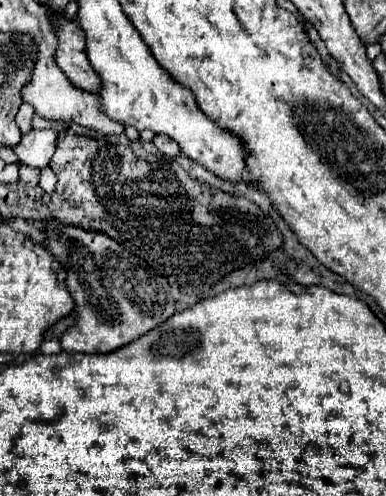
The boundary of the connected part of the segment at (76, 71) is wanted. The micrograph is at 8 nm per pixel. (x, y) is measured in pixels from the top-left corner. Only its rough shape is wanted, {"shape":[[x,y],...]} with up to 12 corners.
{"shape":[[52,20],[58,68],[76,88],[96,92],[100,82],[86,58],[78,22]]}

